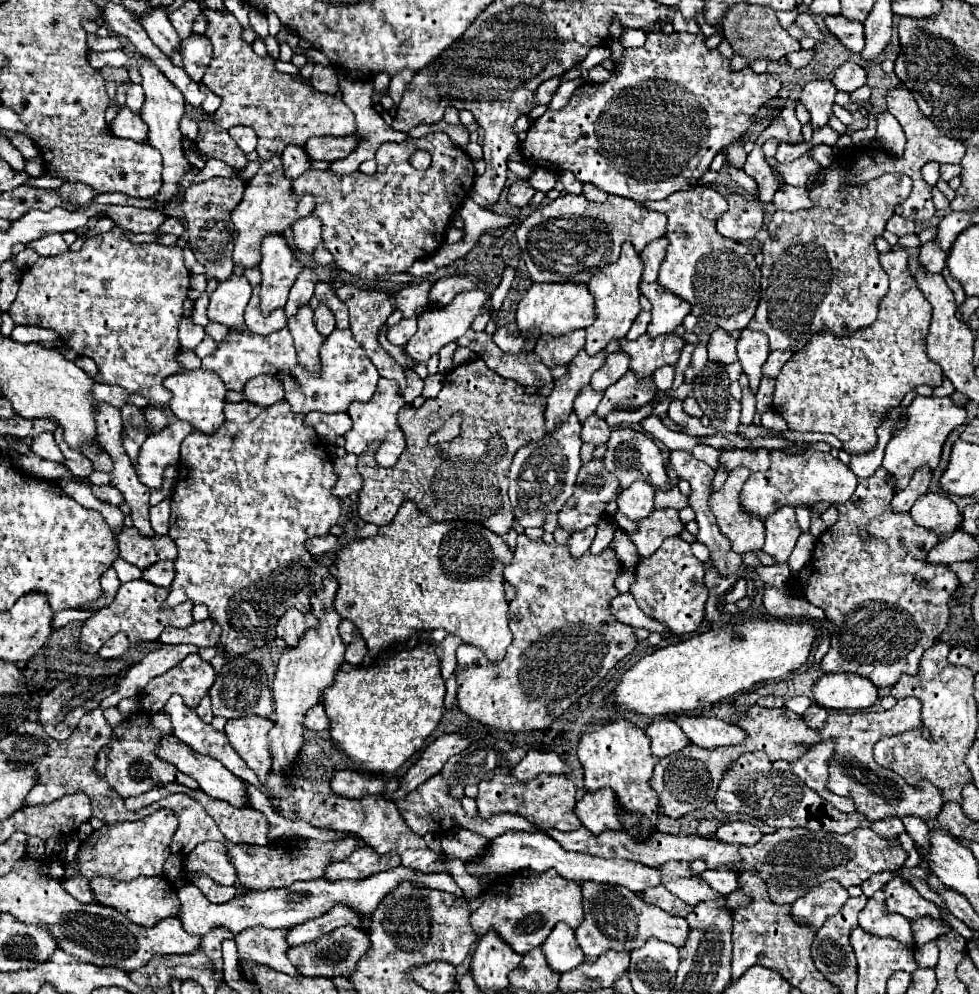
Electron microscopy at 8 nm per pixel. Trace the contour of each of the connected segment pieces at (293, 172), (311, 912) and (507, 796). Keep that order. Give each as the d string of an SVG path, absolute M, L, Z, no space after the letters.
M287 146L287 148L283 150L283 156L281 156L281 158L283 158L285 174L287 174L287 178L291 178L291 180L299 178L305 170L311 168L311 158L307 156L305 148L301 148L301 146Z
M399 866L397 870L379 872L379 874L373 874L369 878L363 878L363 880L331 882L331 880L325 880L325 878L317 878L317 880L309 880L309 882L295 882L291 886L277 888L277 890L265 890L265 892L253 892L251 890L243 898L233 898L227 904L213 904L203 896L203 892L197 886L187 884L181 890L177 890L177 896L179 896L179 902L181 902L179 920L183 922L185 930L189 934L195 934L195 936L207 934L213 926L227 926L233 934L239 934L241 930L251 928L251 926L289 930L289 928L305 922L309 918L317 918L317 916L325 914L327 910L331 910L339 902L353 906L361 914L371 914L379 906L381 898L385 898L385 894L389 894L389 890L399 886L399 882L403 882L403 880L411 880L413 884L437 888L437 890L443 890L443 892L451 892L459 898L463 896L461 888L455 884L451 874L419 874L417 870L409 870L405 866Z
M499 774L493 780L483 780L479 784L479 794L477 794L477 808L481 818L489 818L499 812L513 812L521 814L529 822L533 822L539 830L545 828L555 828L563 832L577 830L581 826L579 818L575 816L575 786L567 776L557 776L557 774L539 774L531 780L517 780L513 776Z

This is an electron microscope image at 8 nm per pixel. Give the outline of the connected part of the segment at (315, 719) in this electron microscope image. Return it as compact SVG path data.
M315 704L307 714L305 714L305 726L309 730L327 730L329 728L329 718L325 714L325 708L321 704Z

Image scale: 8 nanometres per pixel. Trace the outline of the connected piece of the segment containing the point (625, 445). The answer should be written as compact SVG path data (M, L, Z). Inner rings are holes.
M615 428L611 430L609 436L609 448L605 452L605 466L607 470L613 470L621 482L621 490L625 490L625 486L629 486L631 482L635 482L637 478L649 482L653 488L657 490L669 490L669 478L665 472L665 464L663 464L663 456L657 448L657 444L647 438L643 432L637 432L633 428Z

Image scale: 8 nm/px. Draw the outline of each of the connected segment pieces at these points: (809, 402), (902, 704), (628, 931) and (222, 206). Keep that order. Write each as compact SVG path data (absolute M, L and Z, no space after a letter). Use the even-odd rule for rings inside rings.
M901 248L879 254L879 264L889 276L889 292L879 304L877 320L857 330L851 336L837 336L829 330L819 330L813 334L809 344L803 350L795 352L793 358L781 368L775 378L773 392L773 410L787 422L791 430L799 432L827 432L835 434L843 442L843 450L849 454L865 454L871 452L877 444L875 430L883 422L883 418L901 404L903 396L917 388L919 384L941 386L941 366L937 366L925 350L925 338L931 320L931 304L921 294L917 280L907 270L909 254Z
M903 698L887 712L833 712L827 716L827 722L821 730L821 742L835 738L835 752L829 760L829 780L827 788L833 794L849 796L855 802L859 814L865 814L869 820L881 820L887 816L919 816L923 820L937 818L943 798L941 792L931 784L923 782L921 788L909 786L899 774L875 764L873 760L873 744L883 736L895 736L899 732L907 732L919 726L921 720L921 702L917 698Z
M585 882L583 888L583 908L585 908L585 920L575 930L577 942L581 950L585 952L587 962L595 962L603 952L607 950L635 950L641 948L649 938L659 938L663 942L669 942L677 948L685 944L685 938L689 934L689 926L683 918L677 918L673 914L667 914L665 910L657 906L645 906L637 894L631 890L609 886L609 884L595 884Z
M211 178L201 184L191 184L183 192L183 216L187 222L187 234L189 234L189 248L193 250L195 258L205 264L207 278L215 278L217 282L223 282L229 278L229 272L233 272L233 222L231 222L231 210L241 202L245 190L245 182L239 178Z

